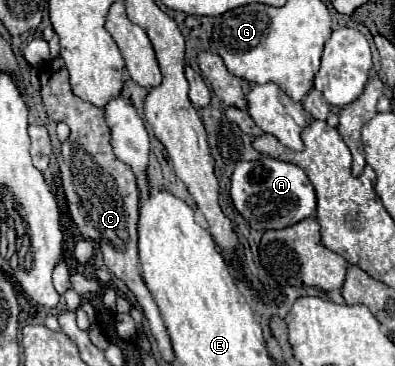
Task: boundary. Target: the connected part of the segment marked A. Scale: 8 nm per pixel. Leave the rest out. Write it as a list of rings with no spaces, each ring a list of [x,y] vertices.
[[[261,156],[259,160],[239,162],[231,176],[231,200],[239,214],[251,224],[255,230],[275,230],[293,226],[315,214],[317,200],[313,184],[307,174],[289,162],[275,160],[269,156]]]

